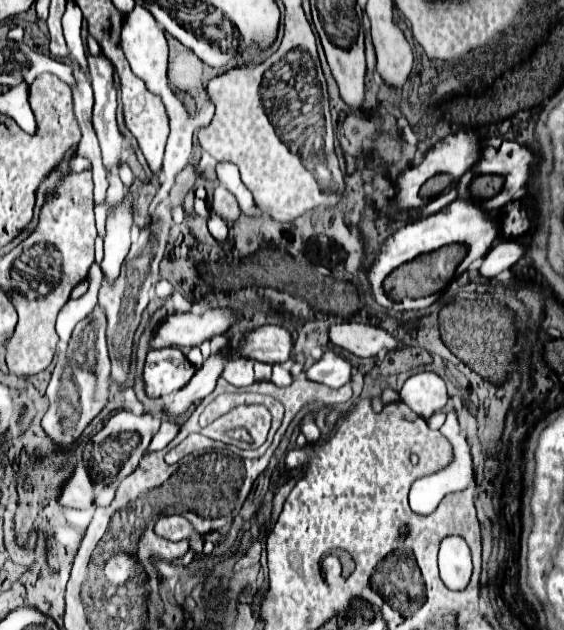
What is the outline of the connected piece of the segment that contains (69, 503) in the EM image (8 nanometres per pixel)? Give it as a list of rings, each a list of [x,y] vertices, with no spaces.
[[[85,463],[75,467],[75,475],[67,481],[59,501],[61,505],[75,509],[89,509],[95,503],[95,483],[89,477],[89,467]]]

